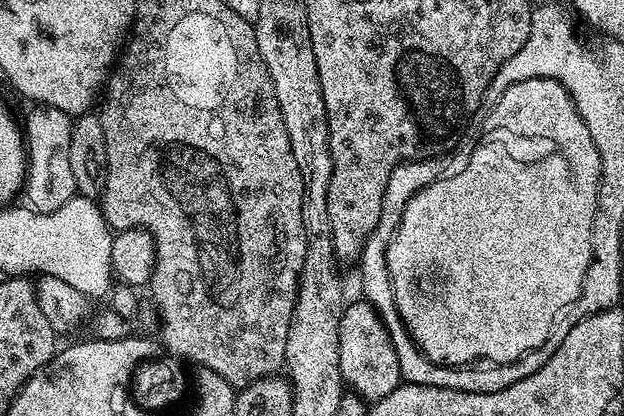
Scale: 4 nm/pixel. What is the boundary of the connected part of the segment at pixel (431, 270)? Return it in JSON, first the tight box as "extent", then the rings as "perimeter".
{"extent":[387,78,601,366],"perimeter":[[[531,78],[527,82],[515,82],[515,86],[507,89],[503,94],[503,98],[495,101],[490,108],[493,109],[490,110],[489,117],[486,118],[485,125],[481,128],[481,137],[478,138],[477,145],[474,146],[473,153],[470,154],[469,161],[465,164],[465,169],[459,171],[455,176],[451,174],[442,177],[440,180],[434,180],[432,184],[428,184],[423,190],[419,190],[419,194],[415,194],[415,198],[411,198],[411,202],[407,202],[407,206],[403,210],[403,218],[391,238],[391,246],[387,246],[387,270],[391,278],[391,290],[395,294],[395,306],[403,318],[405,328],[413,335],[413,341],[419,346],[419,350],[426,358],[436,364],[451,364],[454,366],[468,366],[474,362],[506,364],[512,360],[519,359],[523,354],[527,354],[531,350],[542,347],[549,336],[551,326],[557,321],[561,311],[567,306],[571,306],[575,302],[575,298],[579,298],[579,294],[583,290],[583,278],[587,274],[587,266],[591,262],[591,230],[595,222],[597,191],[601,181],[601,159],[599,158],[599,150],[595,150],[595,142],[591,142],[591,130],[587,130],[587,126],[575,106],[575,102],[558,80]]]}

